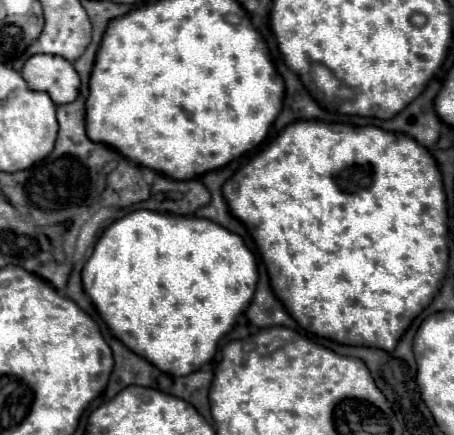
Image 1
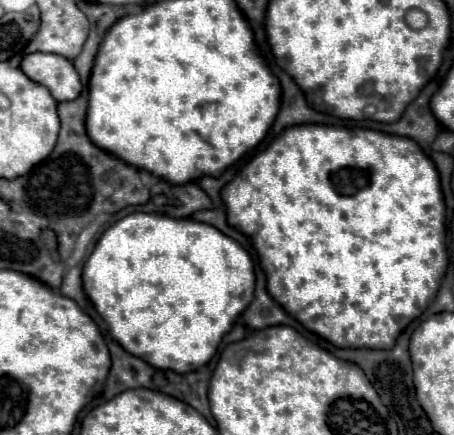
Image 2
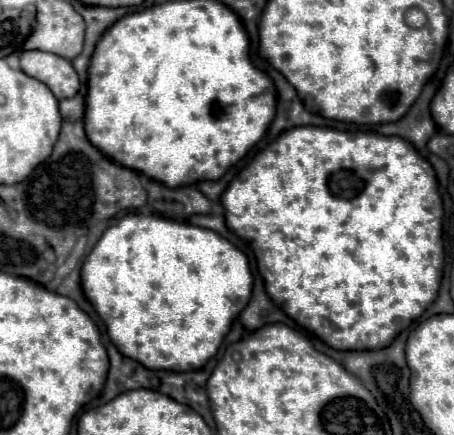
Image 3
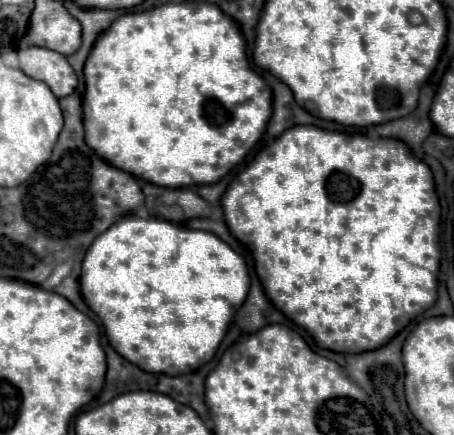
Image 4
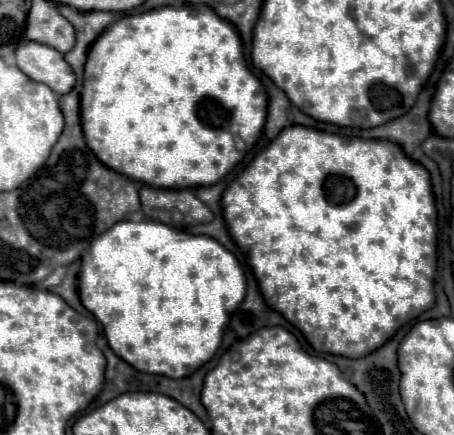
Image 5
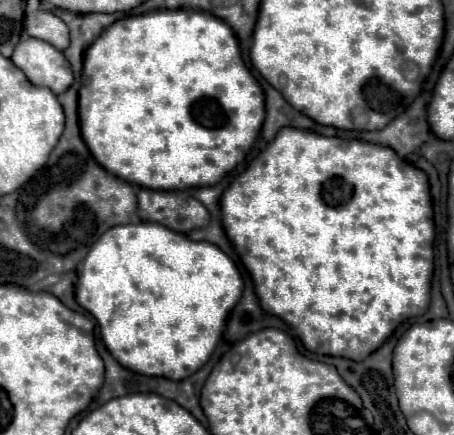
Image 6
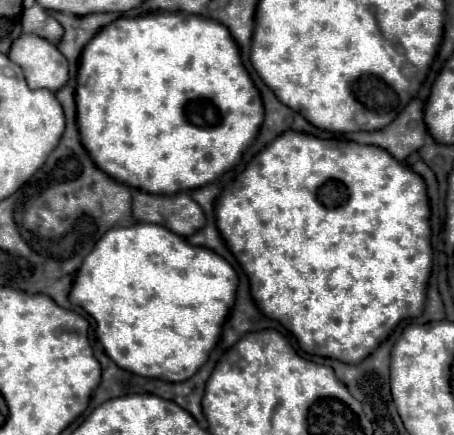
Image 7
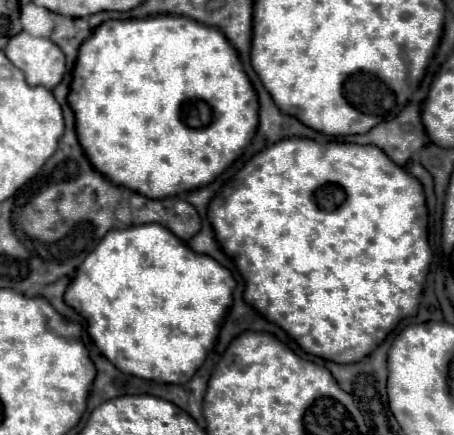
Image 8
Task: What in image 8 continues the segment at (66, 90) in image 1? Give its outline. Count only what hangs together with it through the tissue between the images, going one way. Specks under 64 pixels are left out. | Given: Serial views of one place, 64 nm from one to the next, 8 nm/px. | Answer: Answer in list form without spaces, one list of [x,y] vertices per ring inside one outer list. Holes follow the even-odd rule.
[[[28,32],[16,34],[4,48],[8,60],[20,68],[30,86],[54,90],[66,72],[66,58],[50,38],[36,38]]]

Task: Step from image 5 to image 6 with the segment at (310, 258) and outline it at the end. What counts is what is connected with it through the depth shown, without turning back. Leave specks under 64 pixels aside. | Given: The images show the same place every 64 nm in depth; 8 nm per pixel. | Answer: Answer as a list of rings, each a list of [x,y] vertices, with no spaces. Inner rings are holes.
[[[282,128],[266,149],[258,154],[258,158],[250,162],[248,170],[240,174],[222,194],[220,206],[222,206],[224,230],[232,240],[232,244],[236,246],[240,260],[244,262],[254,280],[262,308],[270,314],[280,316],[286,324],[290,324],[310,352],[342,356],[360,362],[366,356],[370,356],[376,348],[380,348],[404,320],[422,316],[430,304],[430,280],[434,270],[434,250],[432,250],[434,212],[432,212],[428,176],[420,168],[400,158],[388,146],[370,144],[356,138],[344,140],[338,136],[320,136],[310,130]]]

